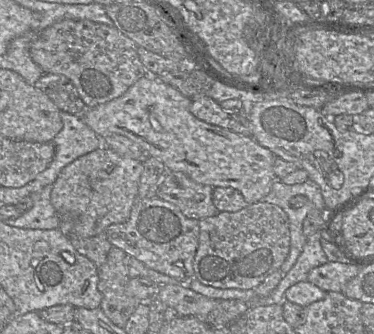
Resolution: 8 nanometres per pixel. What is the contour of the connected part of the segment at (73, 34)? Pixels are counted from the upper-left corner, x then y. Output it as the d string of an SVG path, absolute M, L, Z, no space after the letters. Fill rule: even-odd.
M64 19L43 29L30 44L30 56L45 73L62 74L69 78L87 107L95 107L124 94L137 80L148 75L138 52L138 45L115 26L90 20Z

